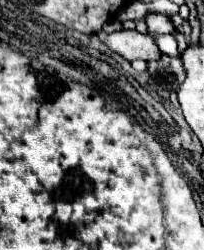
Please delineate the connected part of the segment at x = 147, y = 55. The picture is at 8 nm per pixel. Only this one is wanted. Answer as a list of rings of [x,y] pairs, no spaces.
[[[119,31],[119,33],[111,33],[111,35],[101,35],[105,45],[123,55],[127,61],[135,61],[135,59],[143,59],[143,61],[151,61],[151,59],[159,59],[161,51],[155,43],[155,39],[151,35],[139,33],[139,31]]]

